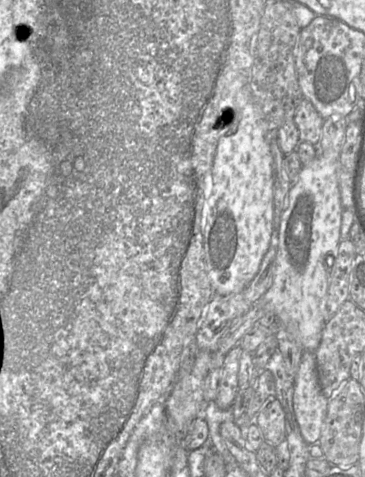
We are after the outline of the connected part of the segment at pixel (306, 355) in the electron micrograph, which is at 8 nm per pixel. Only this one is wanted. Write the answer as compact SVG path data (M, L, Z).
M304 351L294 379L293 408L301 435L308 445L318 444L328 401L319 383L315 353Z

